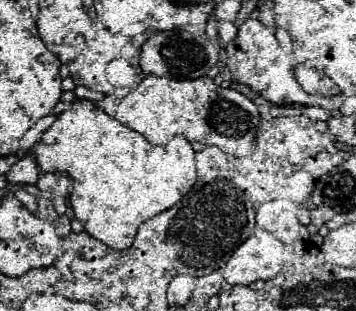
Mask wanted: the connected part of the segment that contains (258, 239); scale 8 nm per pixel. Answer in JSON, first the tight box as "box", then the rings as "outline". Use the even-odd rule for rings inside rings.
{"box":[222,228,286,286],"outline":[[[256,228],[254,234],[240,244],[228,264],[222,268],[228,284],[248,286],[258,280],[272,280],[286,264],[284,244],[264,228]]]}

